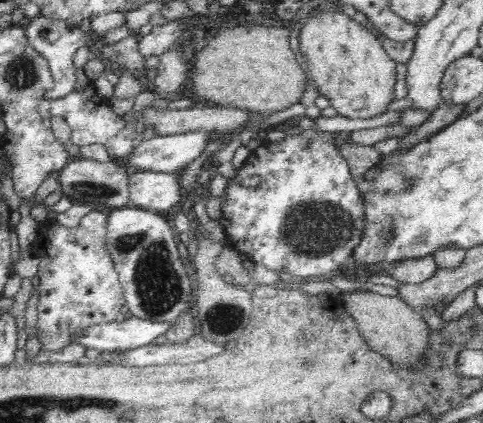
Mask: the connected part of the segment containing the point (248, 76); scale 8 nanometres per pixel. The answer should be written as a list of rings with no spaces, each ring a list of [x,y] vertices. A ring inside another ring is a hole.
[[[235,26],[223,28],[192,59],[191,90],[202,103],[231,105],[250,113],[273,113],[293,107],[307,89],[307,75],[289,47],[291,29]]]

